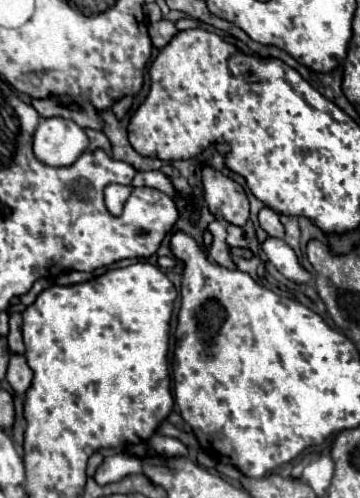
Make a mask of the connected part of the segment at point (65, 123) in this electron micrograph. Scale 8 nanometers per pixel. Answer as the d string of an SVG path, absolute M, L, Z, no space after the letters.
M43 118L33 136L33 150L47 166L71 166L89 146L83 128L65 118Z

